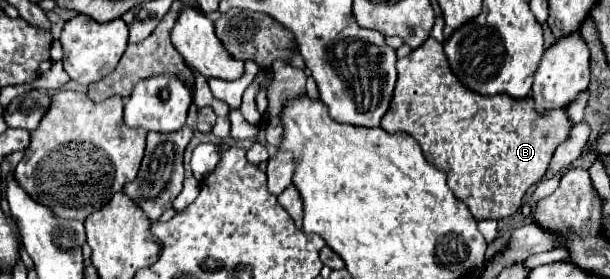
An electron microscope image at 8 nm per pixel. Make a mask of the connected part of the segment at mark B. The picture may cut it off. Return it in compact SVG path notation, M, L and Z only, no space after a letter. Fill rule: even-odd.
M432 36L410 56L398 62L398 82L392 98L392 106L380 124L388 132L408 132L420 144L424 158L448 176L448 186L462 200L476 220L506 218L512 216L520 206L530 186L534 186L548 168L550 158L558 144L562 144L572 130L572 122L566 108L556 108L540 114L530 96L516 100L508 94L484 96L468 90L448 66L444 46Z

